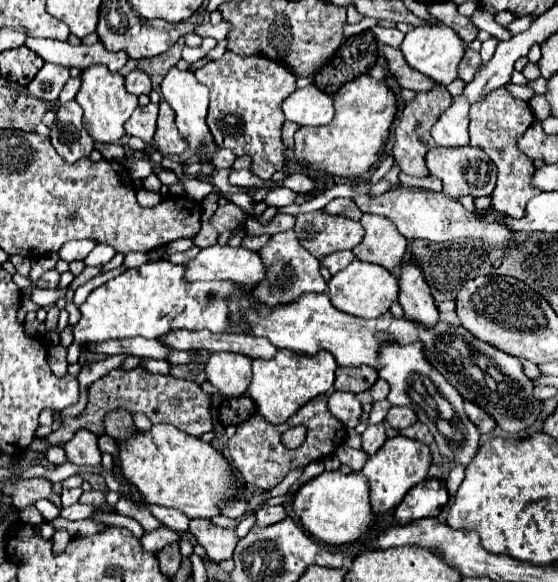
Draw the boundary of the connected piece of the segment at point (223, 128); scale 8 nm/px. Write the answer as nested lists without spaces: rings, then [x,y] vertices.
[[[226,50],[222,60],[208,62],[194,74],[198,82],[210,88],[210,108],[206,122],[216,144],[220,148],[232,148],[236,156],[252,156],[250,170],[264,180],[282,170],[284,144],[280,140],[280,128],[284,124],[284,114],[280,104],[296,90],[296,74],[292,74],[290,66],[260,54],[246,58]]]

